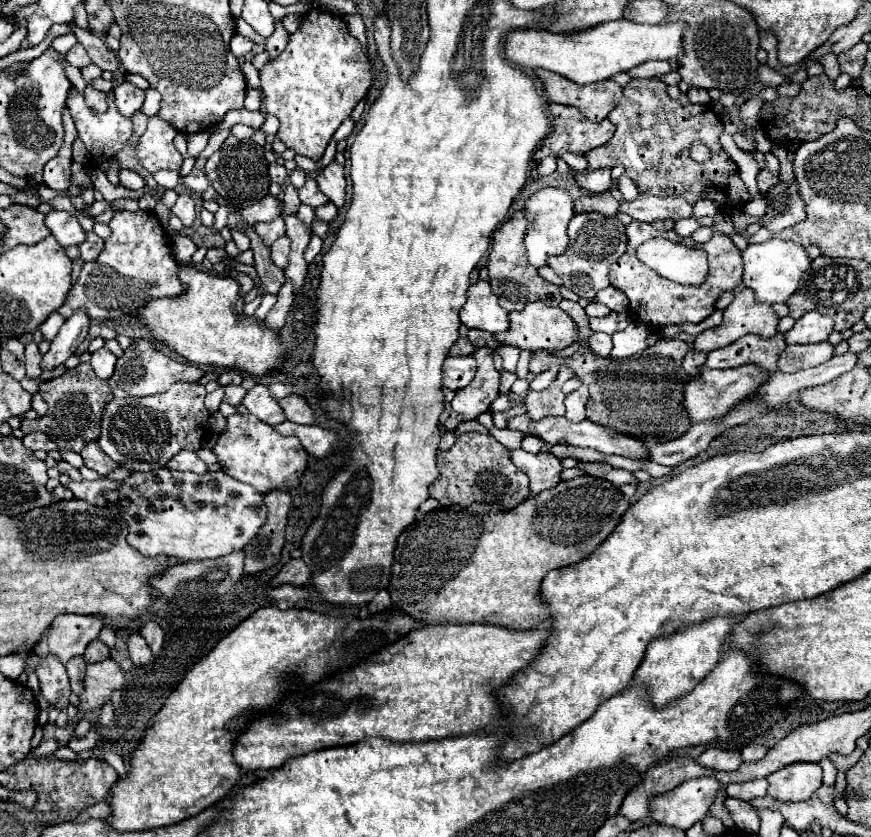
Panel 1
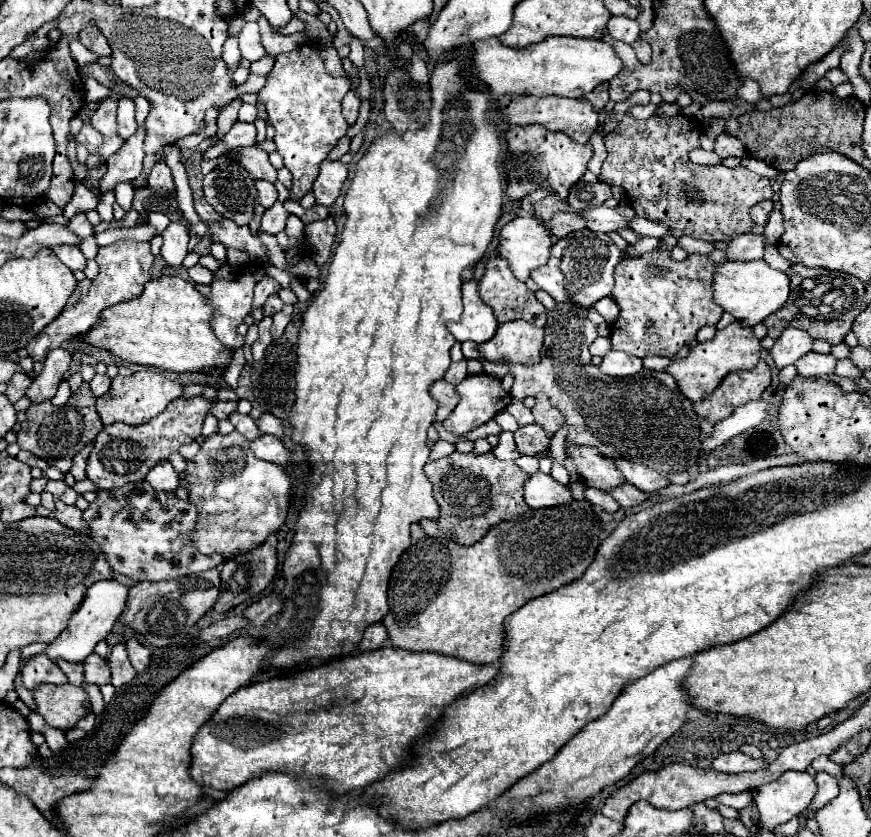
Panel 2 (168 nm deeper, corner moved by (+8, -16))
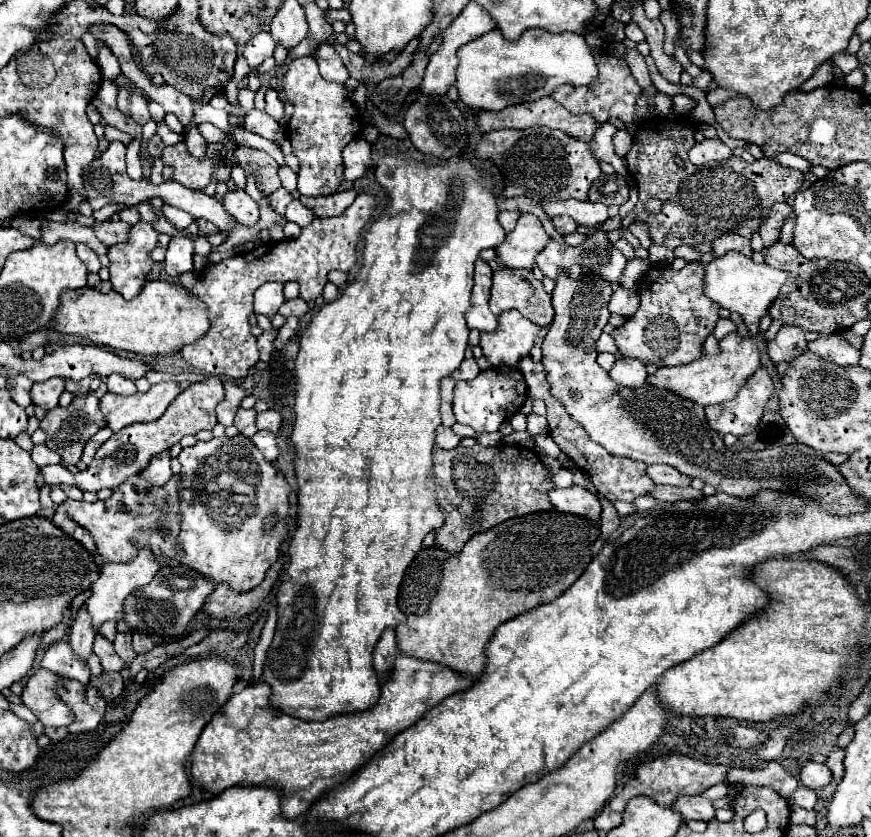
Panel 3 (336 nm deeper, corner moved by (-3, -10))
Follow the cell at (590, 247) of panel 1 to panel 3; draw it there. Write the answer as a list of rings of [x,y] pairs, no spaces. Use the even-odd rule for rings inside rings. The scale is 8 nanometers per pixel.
[[[595,230],[591,234],[585,236],[585,242],[581,246],[569,246],[565,242],[557,242],[557,240],[551,240],[545,250],[541,250],[535,258],[537,266],[541,268],[541,272],[555,280],[559,274],[567,274],[569,278],[581,278],[583,274],[595,274],[611,284],[617,284],[619,278],[623,276],[623,270],[625,270],[625,264],[627,264],[627,258],[621,250],[617,250],[611,240],[609,240],[609,232],[607,230]]]

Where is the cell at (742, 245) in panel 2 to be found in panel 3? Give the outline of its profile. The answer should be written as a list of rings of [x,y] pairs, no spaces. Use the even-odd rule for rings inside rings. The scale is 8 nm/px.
[[[723,234],[721,238],[717,238],[717,240],[713,242],[713,252],[715,252],[715,256],[723,256],[723,254],[727,254],[727,252],[731,252],[731,250],[737,250],[737,252],[741,252],[741,254],[745,254],[745,256],[751,256],[751,254],[753,254],[751,240],[739,236],[739,234]]]

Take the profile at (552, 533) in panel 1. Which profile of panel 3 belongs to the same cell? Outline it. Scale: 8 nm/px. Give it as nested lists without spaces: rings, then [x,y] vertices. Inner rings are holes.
[[[549,510],[511,518],[491,530],[479,532],[471,536],[459,554],[447,554],[437,546],[423,548],[407,568],[401,582],[399,608],[407,620],[395,628],[399,650],[421,660],[445,664],[467,676],[481,674],[485,668],[485,646],[493,632],[517,614],[561,596],[589,566],[593,544],[599,536],[599,524],[589,518]]]

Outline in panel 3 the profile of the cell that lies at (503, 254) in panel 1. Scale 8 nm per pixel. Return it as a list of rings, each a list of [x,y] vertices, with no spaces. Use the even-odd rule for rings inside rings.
[[[503,266],[493,272],[489,308],[495,316],[515,308],[539,326],[549,326],[553,322],[551,296],[543,290],[543,284],[535,280],[533,272],[523,268]]]

